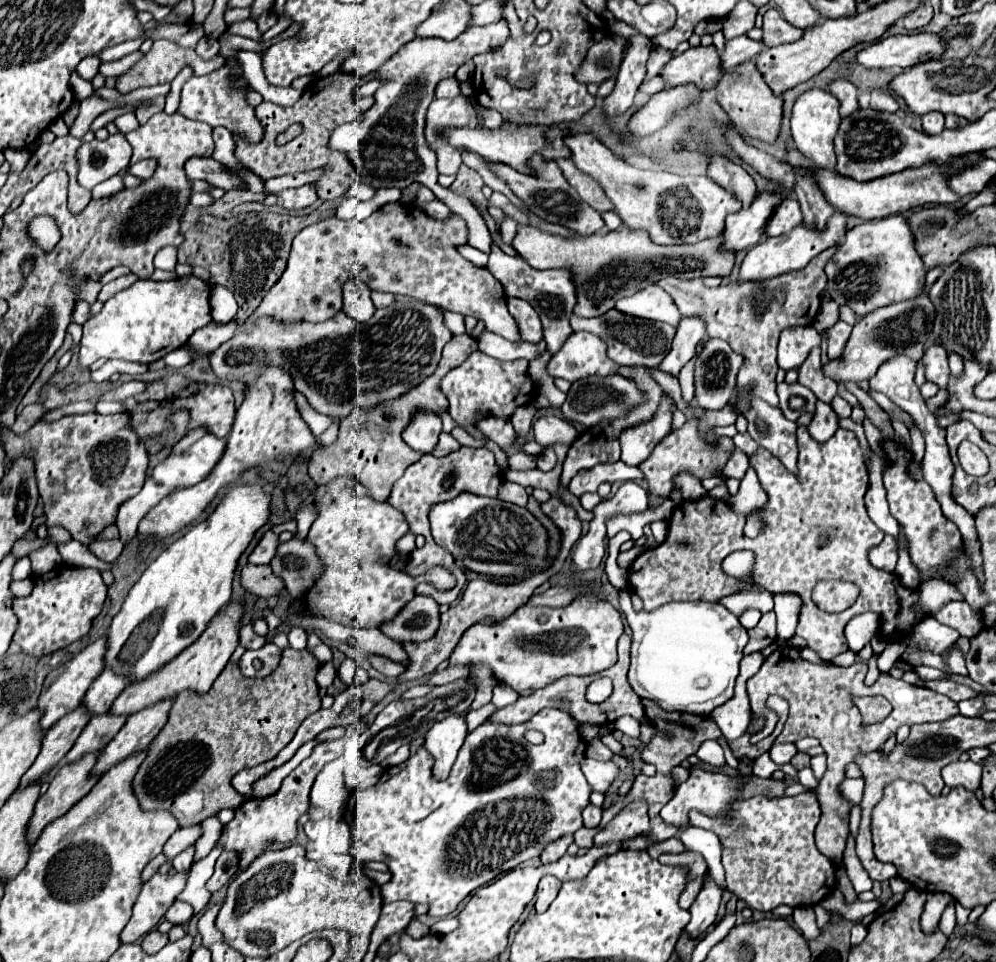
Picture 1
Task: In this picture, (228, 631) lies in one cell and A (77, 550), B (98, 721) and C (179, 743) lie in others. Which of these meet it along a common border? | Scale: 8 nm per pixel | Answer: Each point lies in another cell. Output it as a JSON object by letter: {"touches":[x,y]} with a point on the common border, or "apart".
{"A":"apart","B":{"touches":[117,714]},"C":{"touches":[207,690]}}

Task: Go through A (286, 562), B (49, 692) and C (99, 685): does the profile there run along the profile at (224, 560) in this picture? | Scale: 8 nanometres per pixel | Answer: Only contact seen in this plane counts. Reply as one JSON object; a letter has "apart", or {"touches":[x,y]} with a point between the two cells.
{"A":"apart","B":{"touches":[106,651]},"C":{"touches":[119,672]}}

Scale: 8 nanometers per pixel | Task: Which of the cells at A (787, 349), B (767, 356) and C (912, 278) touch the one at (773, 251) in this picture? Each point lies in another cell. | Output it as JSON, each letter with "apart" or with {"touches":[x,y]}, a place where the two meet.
{"A":"apart","B":{"touches":[807,262]},"C":{"touches":[843,237]}}

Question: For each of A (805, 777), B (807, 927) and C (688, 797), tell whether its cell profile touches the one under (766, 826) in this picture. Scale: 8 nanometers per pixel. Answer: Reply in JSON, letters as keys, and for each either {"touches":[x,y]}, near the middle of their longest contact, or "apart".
{"A":{"touches":[810,792]},"B":{"touches":[803,905]},"C":{"touches":[707,814]}}

